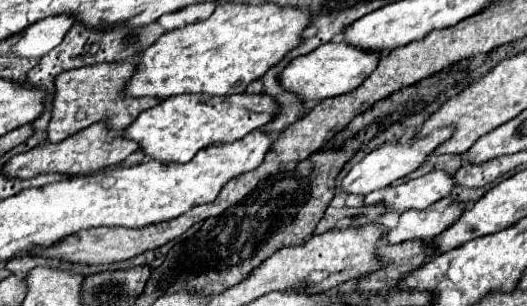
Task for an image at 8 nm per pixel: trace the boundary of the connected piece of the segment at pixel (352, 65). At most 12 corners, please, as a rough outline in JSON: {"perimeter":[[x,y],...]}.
{"perimeter":[[324,43],[278,75],[284,91],[322,101],[356,89],[378,53]]}

